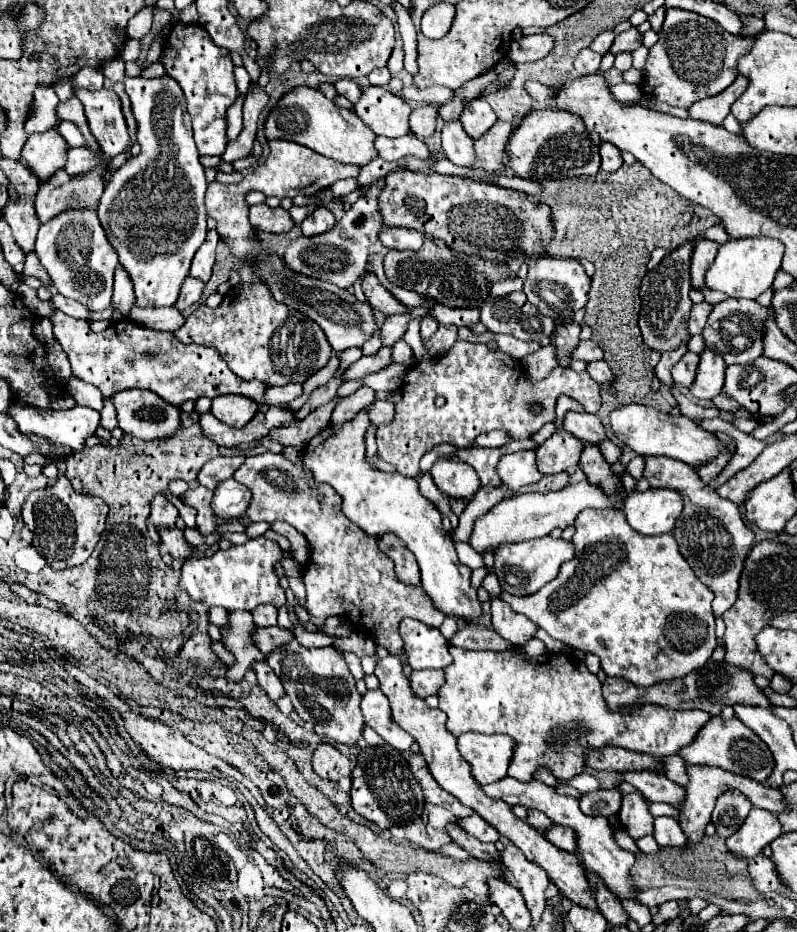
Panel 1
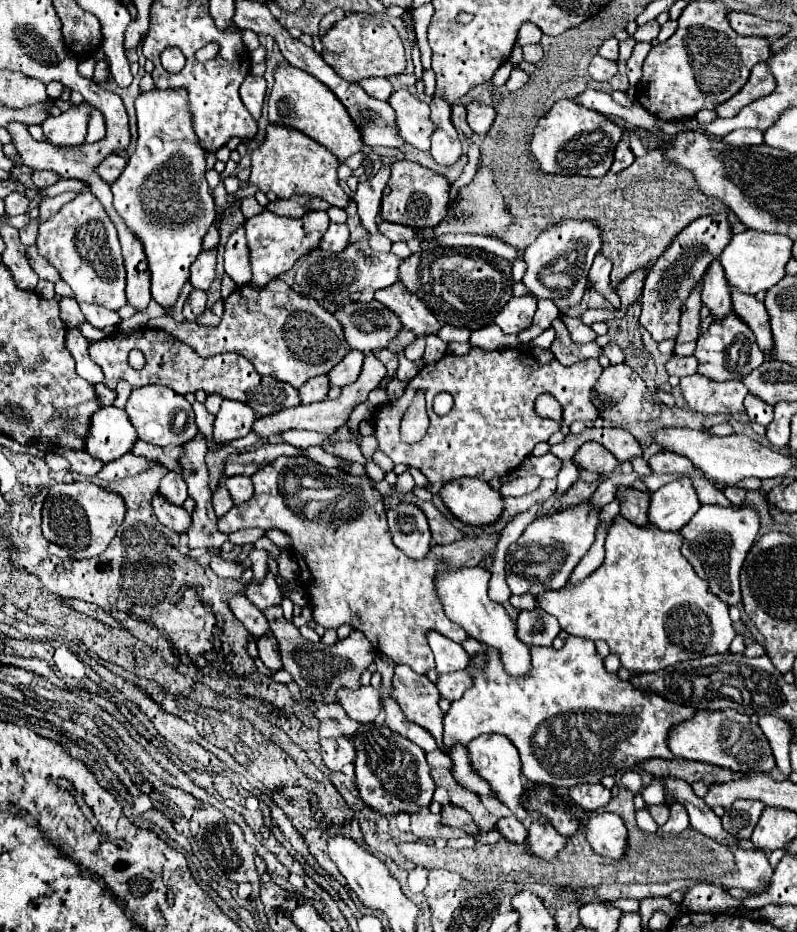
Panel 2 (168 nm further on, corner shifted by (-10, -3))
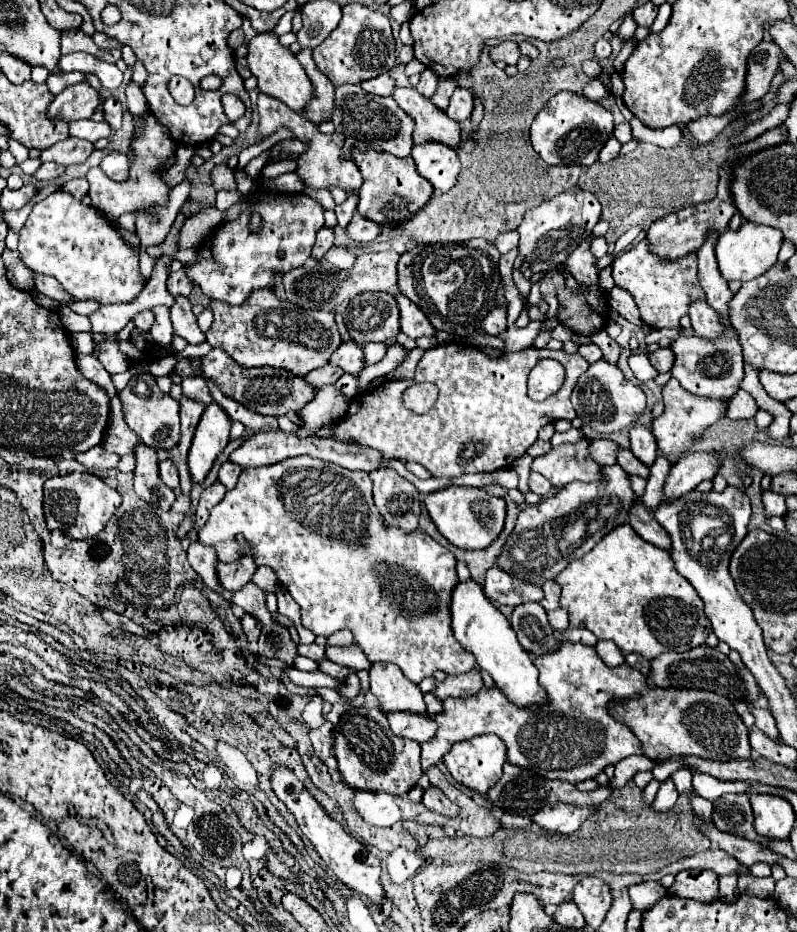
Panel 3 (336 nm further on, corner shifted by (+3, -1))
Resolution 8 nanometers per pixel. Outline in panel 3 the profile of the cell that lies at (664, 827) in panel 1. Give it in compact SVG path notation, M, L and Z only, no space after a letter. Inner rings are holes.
M666 779L666 781L660 783L660 789L658 789L658 795L656 795L656 799L654 799L652 809L654 809L656 813L668 813L668 811L674 807L674 801L676 801L676 799L678 799L676 787L674 787L674 783L672 783L670 779Z

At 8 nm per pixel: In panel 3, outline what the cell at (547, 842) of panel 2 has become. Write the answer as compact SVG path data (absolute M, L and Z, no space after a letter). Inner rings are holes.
M546 805L536 815L532 815L532 823L542 827L544 831L554 833L572 833L580 827L580 823L594 813L594 807L570 807L570 805Z

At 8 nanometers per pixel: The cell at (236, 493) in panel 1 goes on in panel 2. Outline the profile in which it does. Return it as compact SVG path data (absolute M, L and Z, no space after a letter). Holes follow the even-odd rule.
M239 475L239 477L227 477L225 479L227 489L231 491L231 497L237 505L249 501L253 497L253 483L247 475Z

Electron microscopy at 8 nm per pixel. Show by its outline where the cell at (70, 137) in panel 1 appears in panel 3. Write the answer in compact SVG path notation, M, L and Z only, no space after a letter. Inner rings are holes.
M82 119L78 123L70 123L70 135L78 137L78 139L86 139L90 143L96 143L102 137L110 137L112 131L110 131L110 127L104 121L96 123L92 119L88 119L88 121Z

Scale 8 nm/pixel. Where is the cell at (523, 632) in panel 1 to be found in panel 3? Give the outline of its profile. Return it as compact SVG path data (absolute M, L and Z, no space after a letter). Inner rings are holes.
M538 603L518 605L510 617L510 623L526 651L540 655L558 647L558 639L548 623L548 615Z

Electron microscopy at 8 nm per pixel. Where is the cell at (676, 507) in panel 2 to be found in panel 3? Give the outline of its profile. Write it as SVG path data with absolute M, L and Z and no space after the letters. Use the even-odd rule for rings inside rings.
M692 453L680 463L676 463L664 483L662 489L662 501L672 503L680 499L682 495L696 489L696 485L704 479L712 479L718 471L716 455L710 453Z

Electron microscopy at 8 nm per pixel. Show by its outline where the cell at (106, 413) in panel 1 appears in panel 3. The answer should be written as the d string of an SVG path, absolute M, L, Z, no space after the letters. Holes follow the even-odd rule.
M96 343L96 345L102 349L98 359L110 375L124 373L130 367L130 359L124 353L120 353L114 343Z

